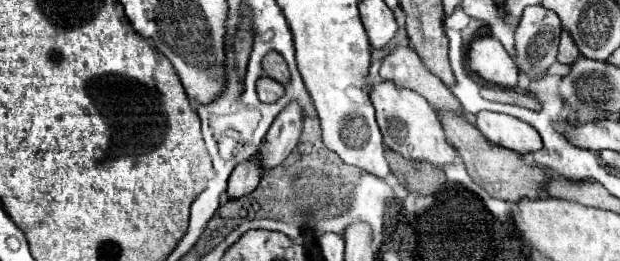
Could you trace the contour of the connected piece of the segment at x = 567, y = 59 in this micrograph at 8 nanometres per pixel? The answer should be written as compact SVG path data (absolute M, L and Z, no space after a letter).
M563 31L563 33L561 33L561 43L559 43L559 55L557 55L559 63L571 65L571 61L577 61L579 55L581 55L581 53L575 49L575 43L573 43L571 35L569 35L567 31Z

